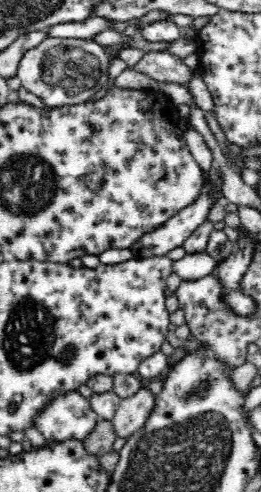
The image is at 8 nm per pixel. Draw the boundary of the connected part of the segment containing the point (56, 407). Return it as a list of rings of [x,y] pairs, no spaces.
[[[78,390],[58,393],[36,417],[34,427],[47,441],[83,440],[100,417]]]

